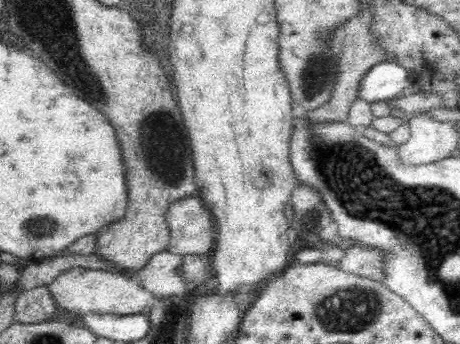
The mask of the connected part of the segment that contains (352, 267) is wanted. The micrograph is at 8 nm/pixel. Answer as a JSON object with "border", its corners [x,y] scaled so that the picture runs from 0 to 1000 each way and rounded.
{"border":[[[752,715],[748,718],[748,744],[737,759],[733,779],[776,802],[802,805],[813,817],[833,817],[828,735],[820,724]]]}

